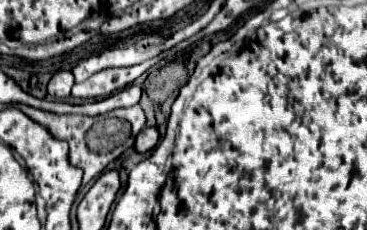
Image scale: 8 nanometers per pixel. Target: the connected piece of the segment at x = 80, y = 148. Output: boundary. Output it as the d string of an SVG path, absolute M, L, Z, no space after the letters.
M29 105L21 107L23 113L27 113L33 121L39 121L41 125L47 125L51 129L51 133L55 133L55 137L63 137L69 143L69 157L71 163L81 167L85 171L83 175L83 185L87 185L93 177L97 177L111 161L115 161L125 149L133 147L137 133L145 127L147 117L141 105L133 105L127 109L115 109L109 115L99 115L101 117L101 143L89 143L89 129L99 121L99 117L87 117L87 115L57 115L51 111L43 111L43 109L35 109Z

